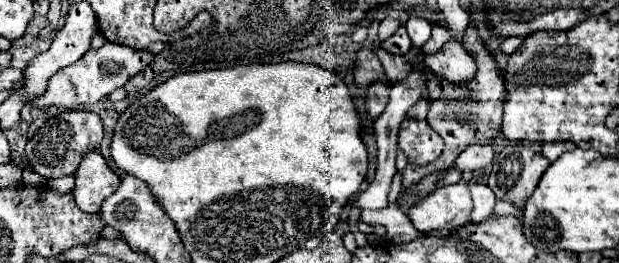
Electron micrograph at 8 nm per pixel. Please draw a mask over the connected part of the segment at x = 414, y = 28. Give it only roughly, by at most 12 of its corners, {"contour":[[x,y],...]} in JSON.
{"contour":[[411,17],[405,27],[415,47],[431,37],[431,23]]}

